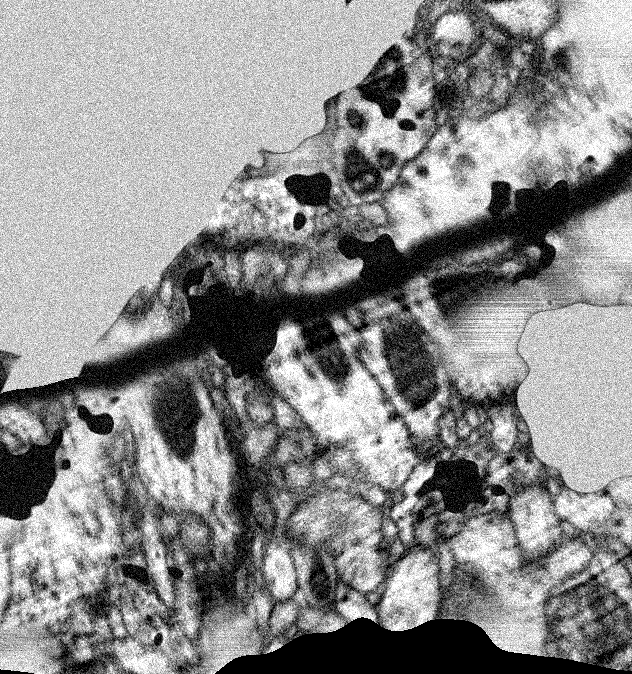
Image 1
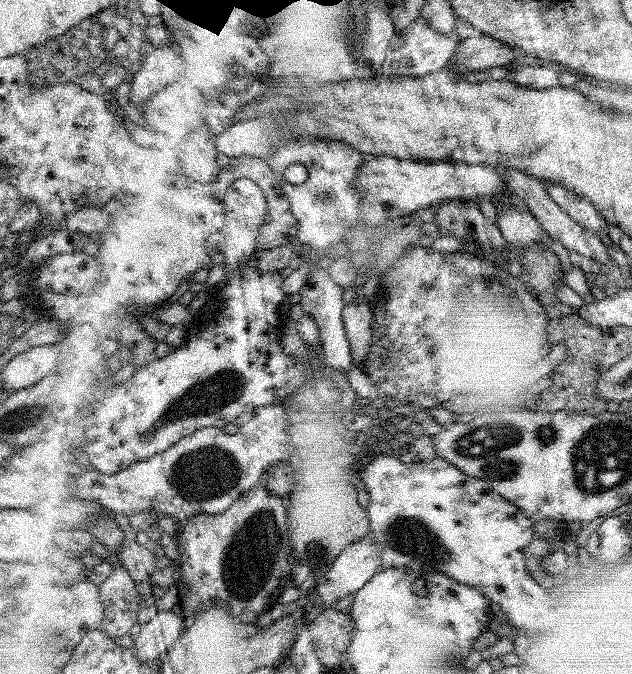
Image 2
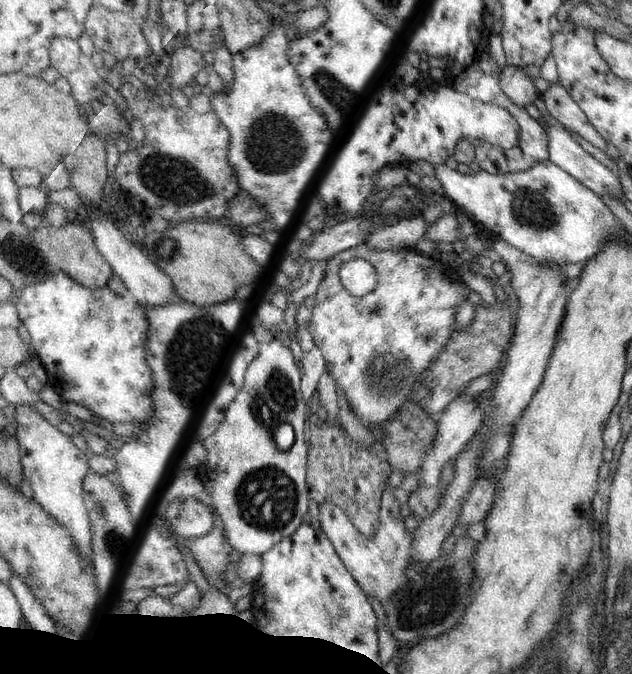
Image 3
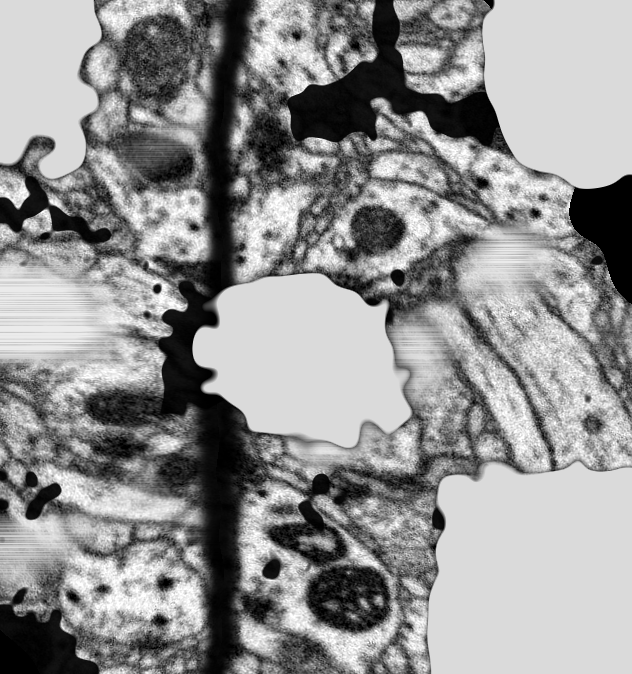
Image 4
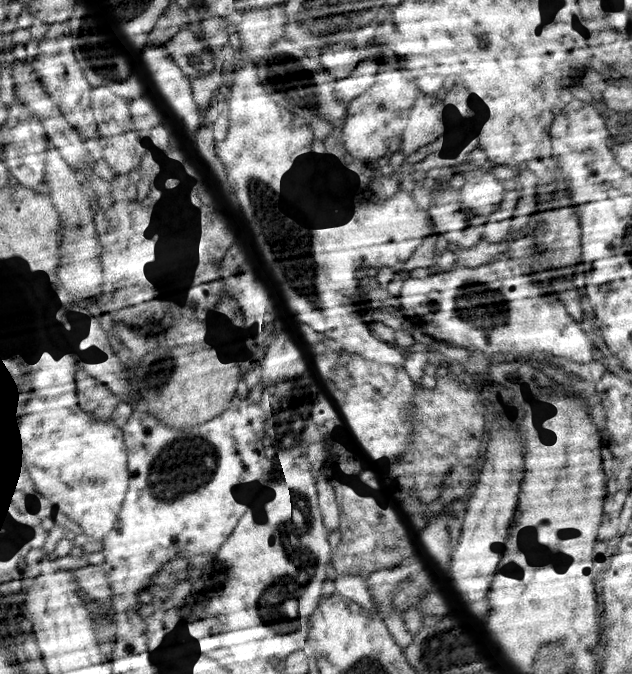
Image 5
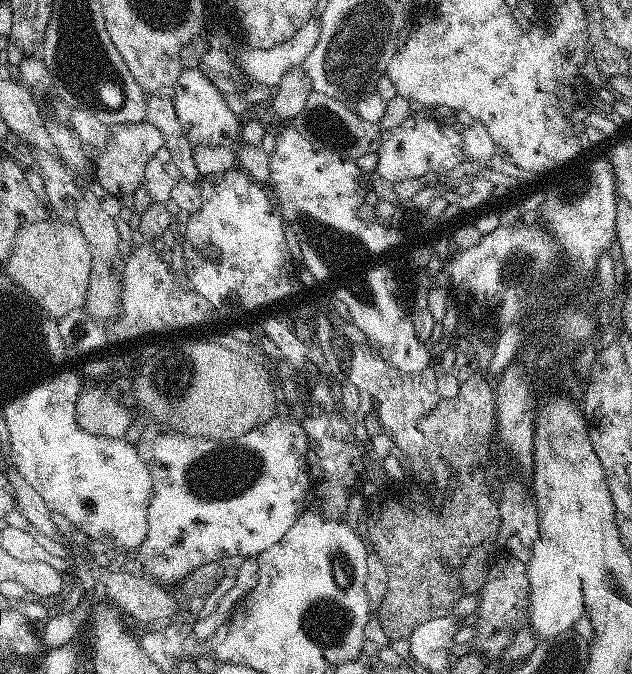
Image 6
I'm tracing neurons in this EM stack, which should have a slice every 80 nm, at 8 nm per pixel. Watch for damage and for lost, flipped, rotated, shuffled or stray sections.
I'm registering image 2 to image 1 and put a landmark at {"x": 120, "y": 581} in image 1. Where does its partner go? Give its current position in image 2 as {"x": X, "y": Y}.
{"x": 14, "y": 180}

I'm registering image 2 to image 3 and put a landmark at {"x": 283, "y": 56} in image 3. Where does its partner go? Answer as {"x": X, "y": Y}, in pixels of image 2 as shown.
{"x": 119, "y": 475}

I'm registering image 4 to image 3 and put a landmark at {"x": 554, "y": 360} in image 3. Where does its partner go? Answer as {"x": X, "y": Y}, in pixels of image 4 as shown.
{"x": 506, "y": 354}

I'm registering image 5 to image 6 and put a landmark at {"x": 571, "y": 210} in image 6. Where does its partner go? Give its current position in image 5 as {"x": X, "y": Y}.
{"x": 537, "y": 256}

